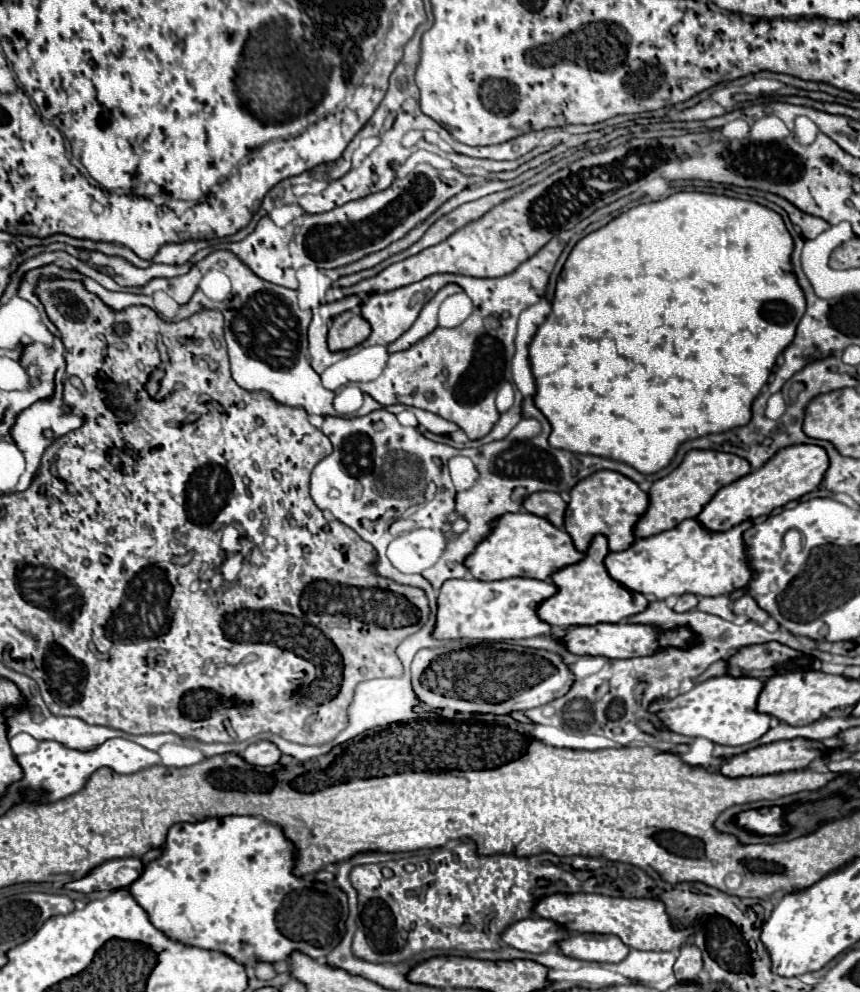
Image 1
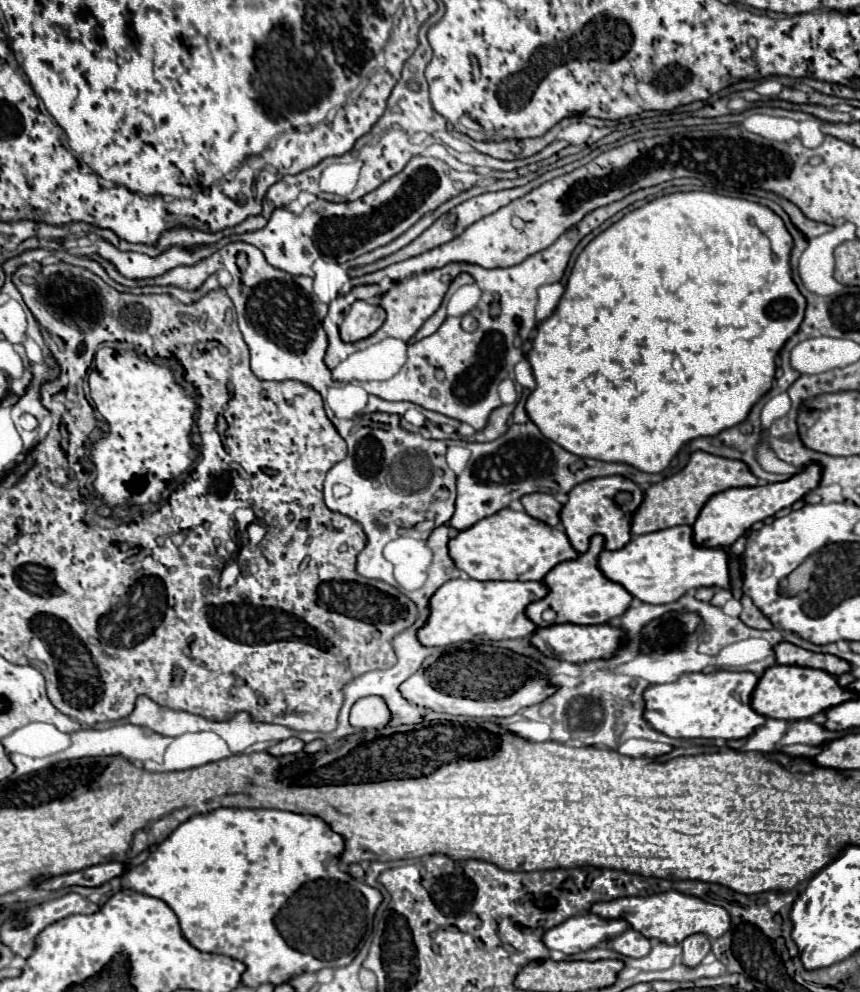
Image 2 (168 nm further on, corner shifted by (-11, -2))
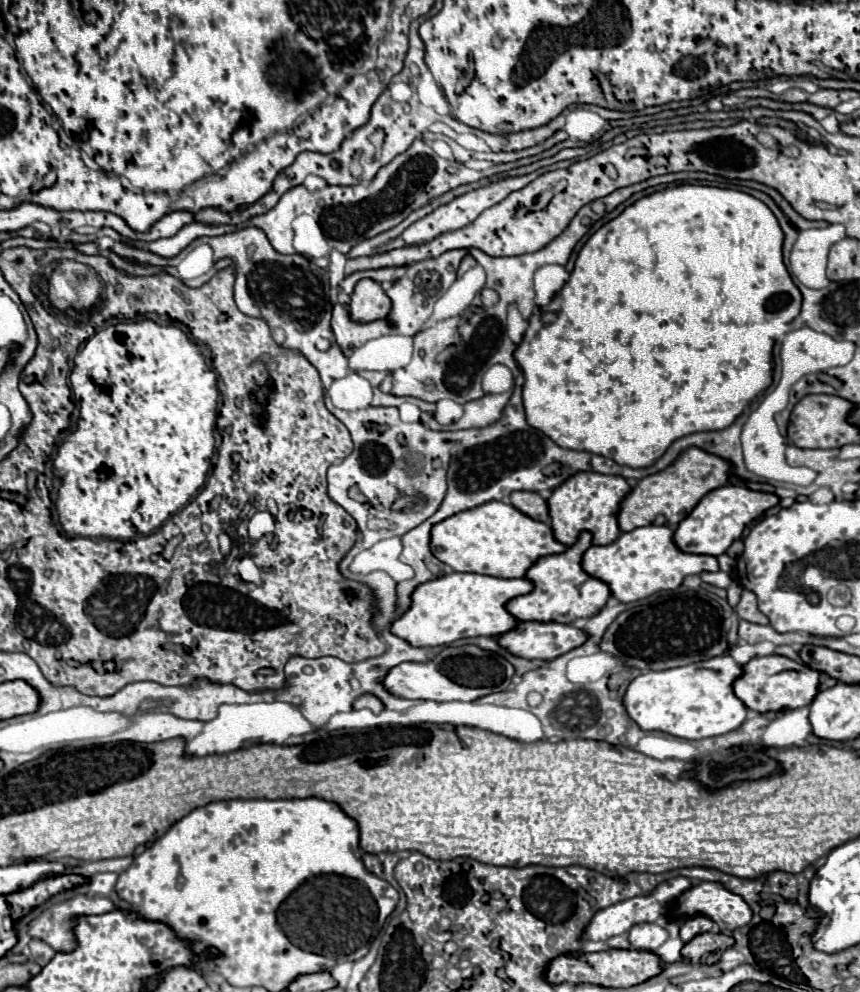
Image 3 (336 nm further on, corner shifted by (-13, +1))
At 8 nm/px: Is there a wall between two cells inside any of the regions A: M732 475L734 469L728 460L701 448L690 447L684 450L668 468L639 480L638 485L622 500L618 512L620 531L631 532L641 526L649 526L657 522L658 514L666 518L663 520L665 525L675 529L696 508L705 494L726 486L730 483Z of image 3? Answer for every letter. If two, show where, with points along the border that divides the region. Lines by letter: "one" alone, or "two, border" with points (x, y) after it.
A: one

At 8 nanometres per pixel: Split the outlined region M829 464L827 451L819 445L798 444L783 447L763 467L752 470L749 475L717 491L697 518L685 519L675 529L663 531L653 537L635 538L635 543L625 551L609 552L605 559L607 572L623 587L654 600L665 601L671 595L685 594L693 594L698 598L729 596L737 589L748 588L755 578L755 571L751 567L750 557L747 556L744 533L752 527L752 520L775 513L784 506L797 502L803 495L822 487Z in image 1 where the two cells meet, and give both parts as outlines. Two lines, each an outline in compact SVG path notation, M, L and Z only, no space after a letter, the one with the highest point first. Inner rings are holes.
M814 444L790 445L779 449L763 467L717 491L697 516L699 523L710 531L727 531L740 523L775 513L803 495L822 487L829 470L825 448Z
M697 518L685 519L675 529L647 538L635 538L635 543L625 551L609 552L605 559L607 572L627 587L654 600L664 600L671 595L693 594L700 597L729 596L737 589L748 588L755 578L747 556L744 533L753 525L745 521L727 531L710 531Z

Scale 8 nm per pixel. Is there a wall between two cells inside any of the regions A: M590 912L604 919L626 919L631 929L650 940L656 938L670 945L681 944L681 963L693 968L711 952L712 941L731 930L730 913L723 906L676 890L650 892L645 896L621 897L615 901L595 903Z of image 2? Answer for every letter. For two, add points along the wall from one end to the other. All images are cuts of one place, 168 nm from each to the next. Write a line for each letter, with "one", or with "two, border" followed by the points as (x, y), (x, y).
A: two, border (712, 940), (704, 932), (694, 932), (689, 934), (681, 943)

